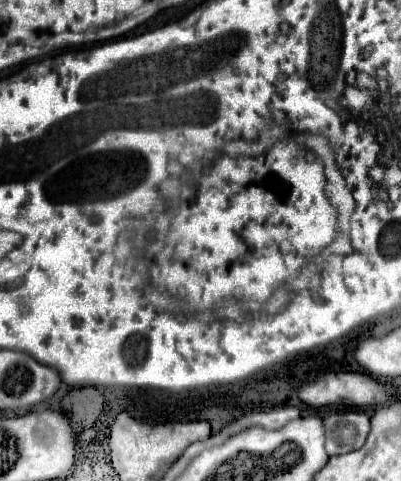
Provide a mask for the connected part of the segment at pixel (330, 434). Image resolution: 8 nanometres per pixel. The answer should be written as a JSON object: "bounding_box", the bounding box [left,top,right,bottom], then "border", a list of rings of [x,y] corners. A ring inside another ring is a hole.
{"bounding_box":[325,412,369,454],"border":[[[341,412],[325,418],[325,434],[327,434],[327,454],[345,454],[359,450],[369,434],[369,416],[363,412]]]}

